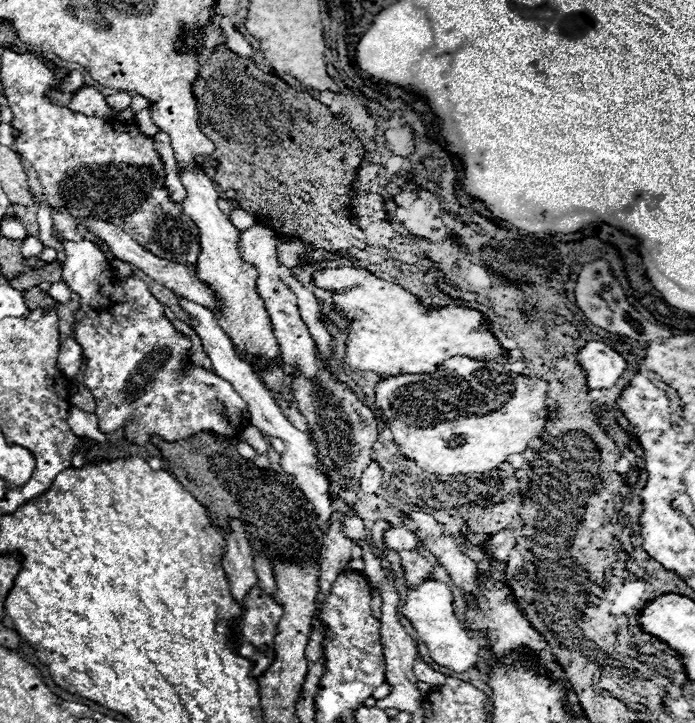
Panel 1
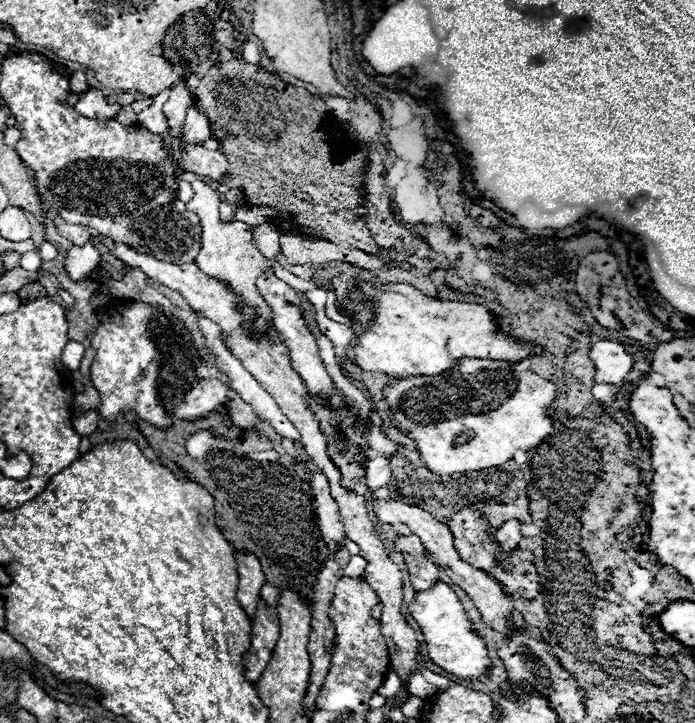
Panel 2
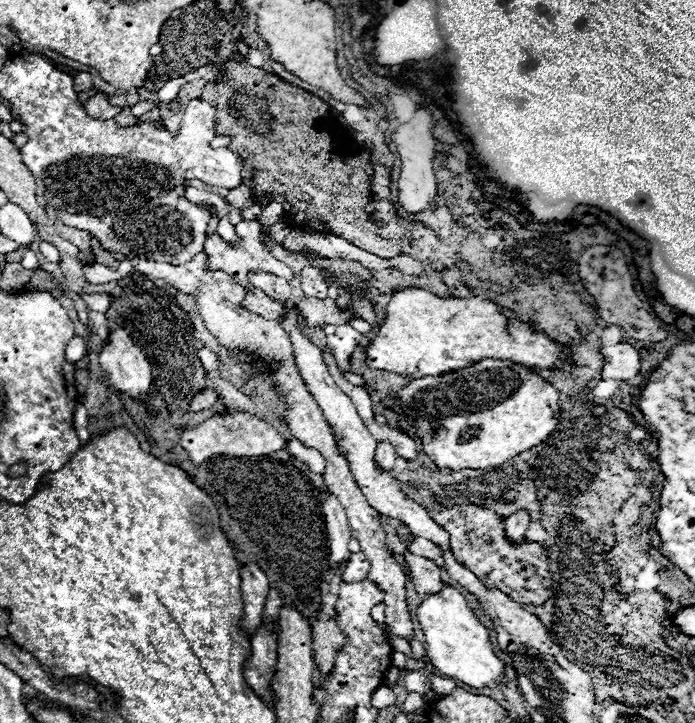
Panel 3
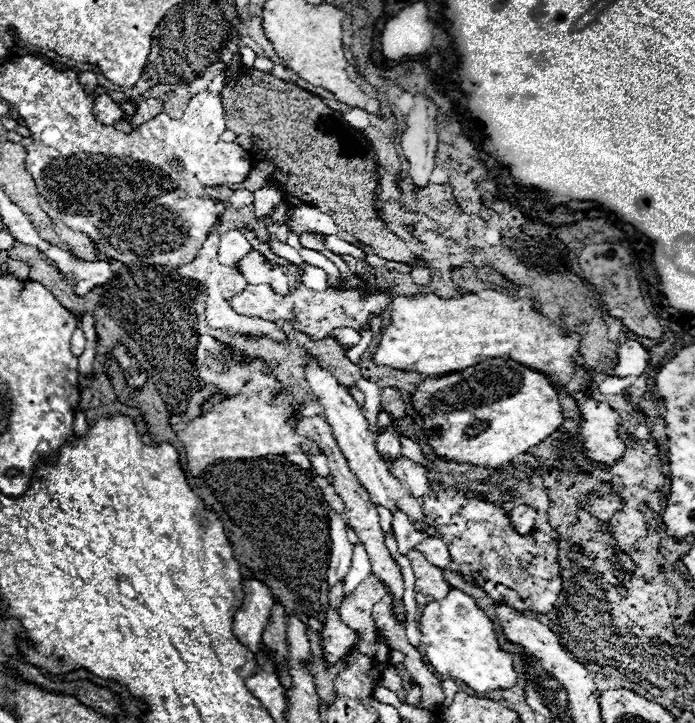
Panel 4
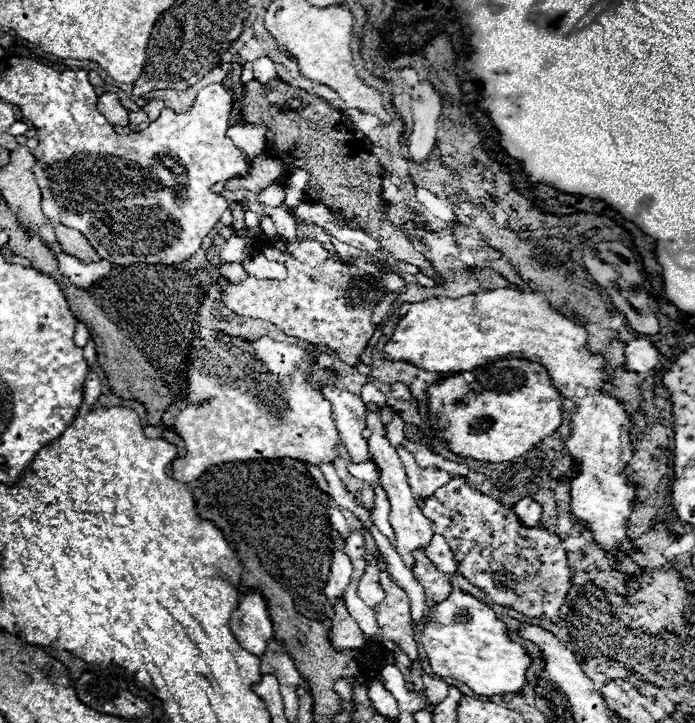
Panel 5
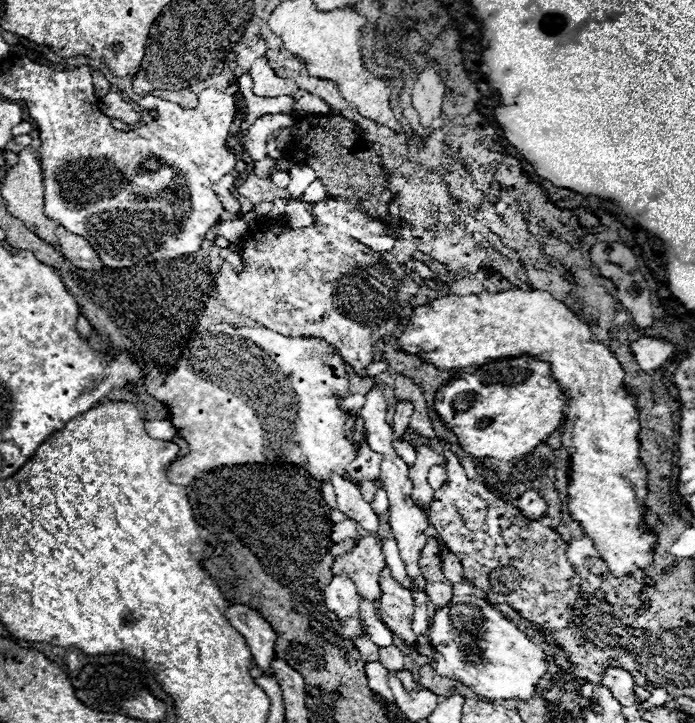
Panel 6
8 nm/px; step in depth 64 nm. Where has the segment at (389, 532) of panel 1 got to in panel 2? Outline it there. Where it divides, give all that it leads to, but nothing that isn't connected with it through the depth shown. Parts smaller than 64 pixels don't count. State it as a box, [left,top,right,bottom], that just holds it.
[394,534,426,554]

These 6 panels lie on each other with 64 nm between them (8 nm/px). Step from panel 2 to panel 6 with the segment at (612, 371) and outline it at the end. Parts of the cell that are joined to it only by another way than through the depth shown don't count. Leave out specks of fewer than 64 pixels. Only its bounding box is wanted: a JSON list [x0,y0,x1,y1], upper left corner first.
[630,338,674,372]

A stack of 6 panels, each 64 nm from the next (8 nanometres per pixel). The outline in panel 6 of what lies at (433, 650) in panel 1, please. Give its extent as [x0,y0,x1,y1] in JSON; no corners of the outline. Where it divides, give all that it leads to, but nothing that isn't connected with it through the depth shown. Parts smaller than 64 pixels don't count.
[426,594,548,700]

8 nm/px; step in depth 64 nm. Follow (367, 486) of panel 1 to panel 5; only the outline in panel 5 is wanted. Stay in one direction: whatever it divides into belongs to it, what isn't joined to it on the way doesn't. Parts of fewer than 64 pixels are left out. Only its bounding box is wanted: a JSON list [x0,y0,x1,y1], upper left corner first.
[386,416,404,448]

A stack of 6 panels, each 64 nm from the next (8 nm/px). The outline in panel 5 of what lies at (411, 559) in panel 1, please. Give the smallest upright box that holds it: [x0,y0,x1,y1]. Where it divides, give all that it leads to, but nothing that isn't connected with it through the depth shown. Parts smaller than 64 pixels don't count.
[412,550,452,602]

